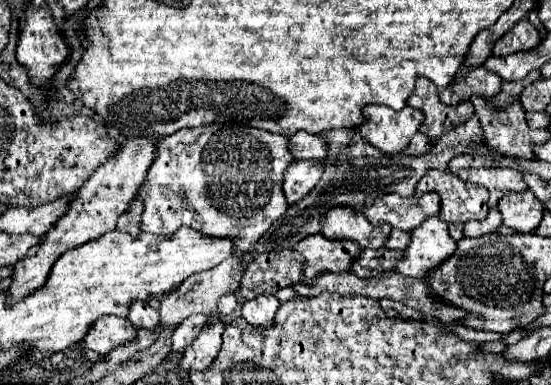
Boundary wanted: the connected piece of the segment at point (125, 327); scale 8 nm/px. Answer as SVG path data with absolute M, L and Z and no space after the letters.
M101 316L95 326L87 330L87 336L83 338L85 346L95 350L97 354L107 354L115 346L129 342L135 338L137 328L127 320L119 316Z

